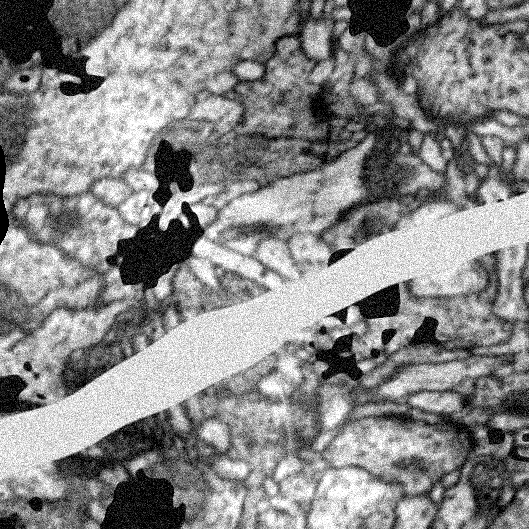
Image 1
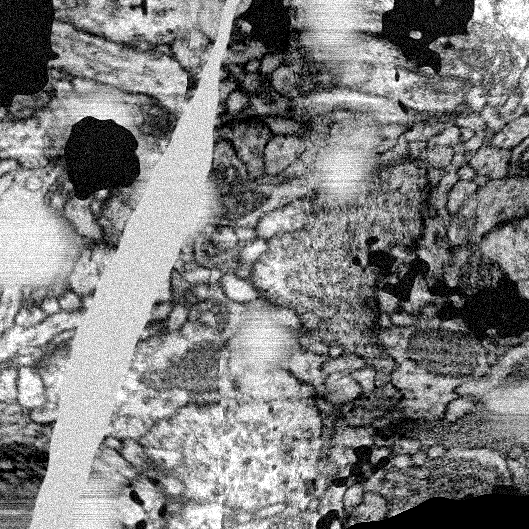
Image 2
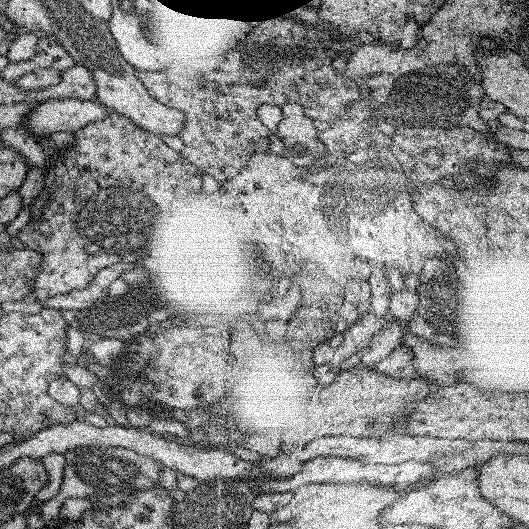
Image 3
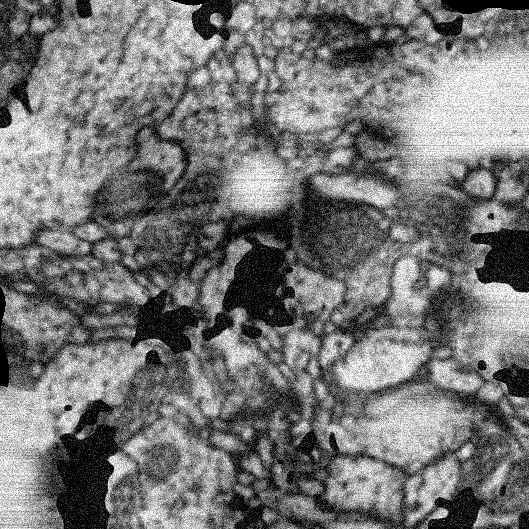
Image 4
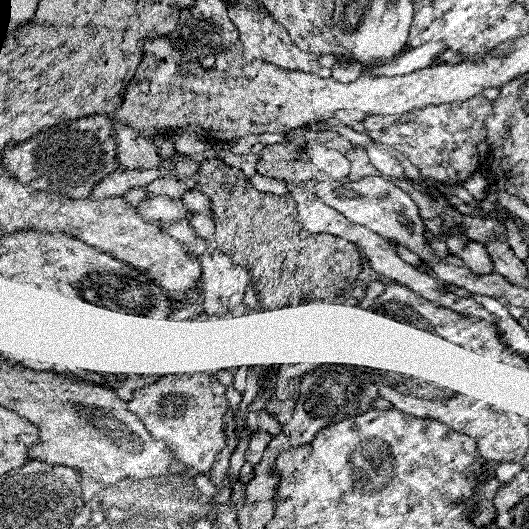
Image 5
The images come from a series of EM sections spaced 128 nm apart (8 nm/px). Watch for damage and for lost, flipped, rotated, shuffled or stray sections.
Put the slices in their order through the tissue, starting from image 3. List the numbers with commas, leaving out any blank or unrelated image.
3, 5, 2, 1, 4

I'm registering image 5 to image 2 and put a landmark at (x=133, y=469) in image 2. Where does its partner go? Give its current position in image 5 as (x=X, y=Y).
(x=488, y=488)

